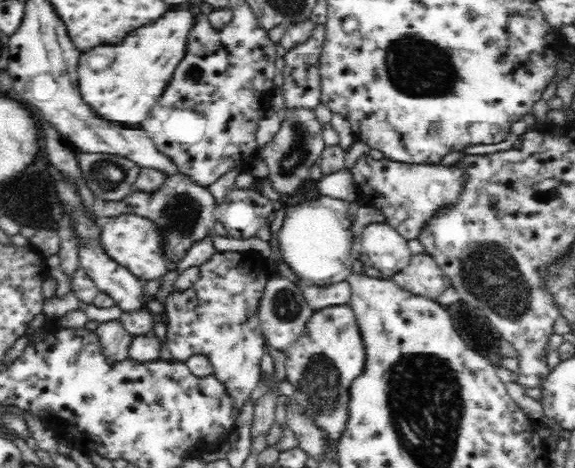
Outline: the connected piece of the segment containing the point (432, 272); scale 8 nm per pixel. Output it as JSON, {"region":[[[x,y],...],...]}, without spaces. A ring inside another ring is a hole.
{"region":[[[428,253],[416,254],[400,271],[390,274],[390,279],[414,295],[436,300],[447,284],[440,266]]]}

